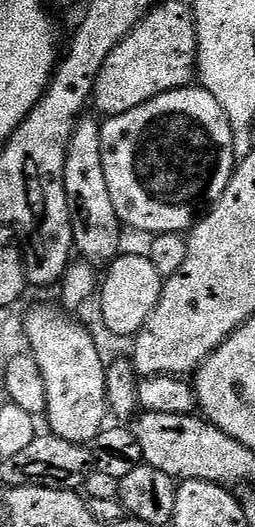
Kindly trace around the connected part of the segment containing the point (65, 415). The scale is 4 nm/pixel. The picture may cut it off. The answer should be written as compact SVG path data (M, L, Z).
M43 306L47 308L37 308L33 313L29 316L29 321L24 321L23 324L23 332L29 335L29 340L33 343L33 349L31 349L31 355L34 360L37 361L38 364L41 365L41 372L45 375L45 384L48 386L48 394L49 394L49 406L47 409L47 417L49 416L49 424L51 427L52 435L61 436L64 440L70 440L71 442L75 442L76 444L84 444L86 446L92 445L92 440L95 441L102 435L103 429L106 427L105 423L105 415L108 417L110 415L110 407L109 407L109 390L108 390L108 378L110 373L105 370L105 360L101 357L101 352L97 349L97 340L92 336L91 333L88 332L87 329L84 328L83 325L80 324L77 320L72 320L71 317L68 316L70 313L68 311L60 312L59 309L55 308L57 306Z

